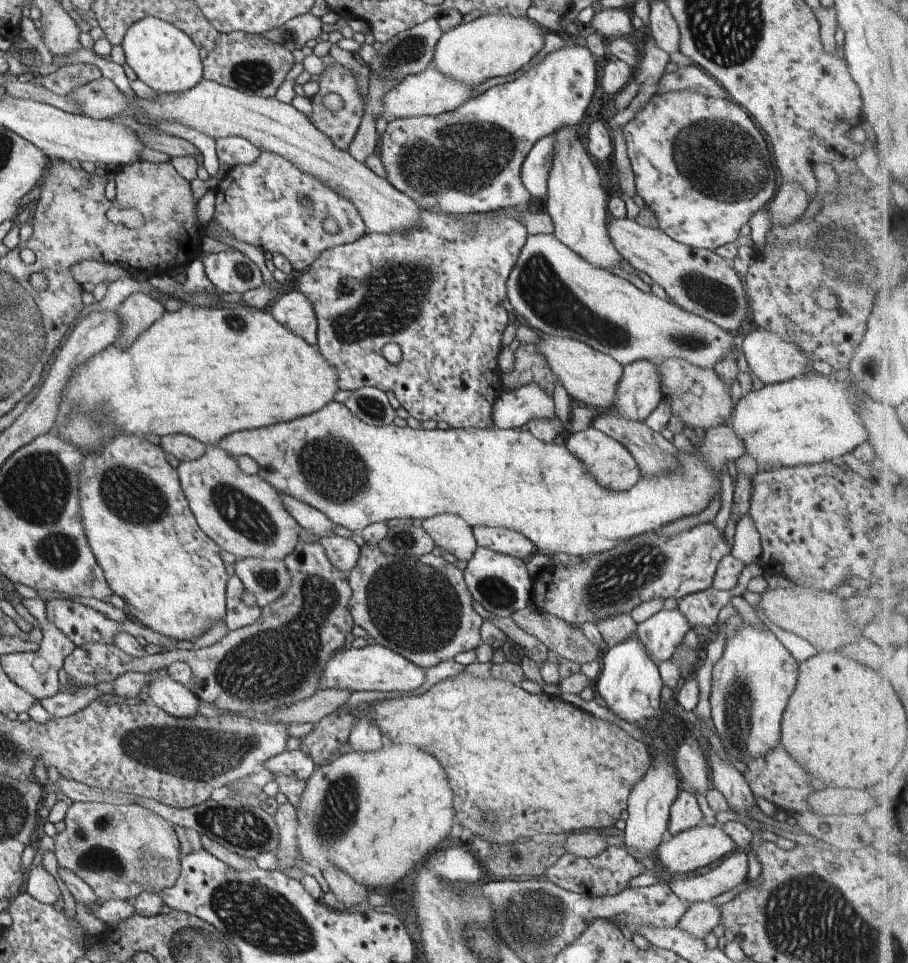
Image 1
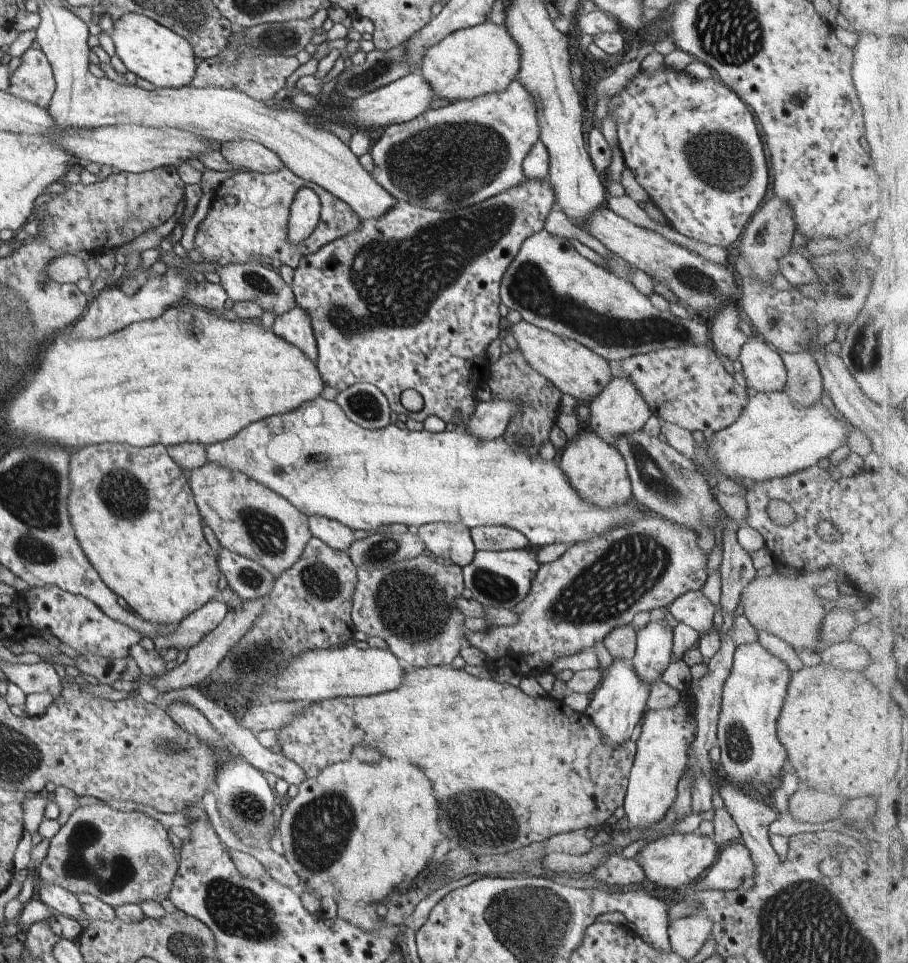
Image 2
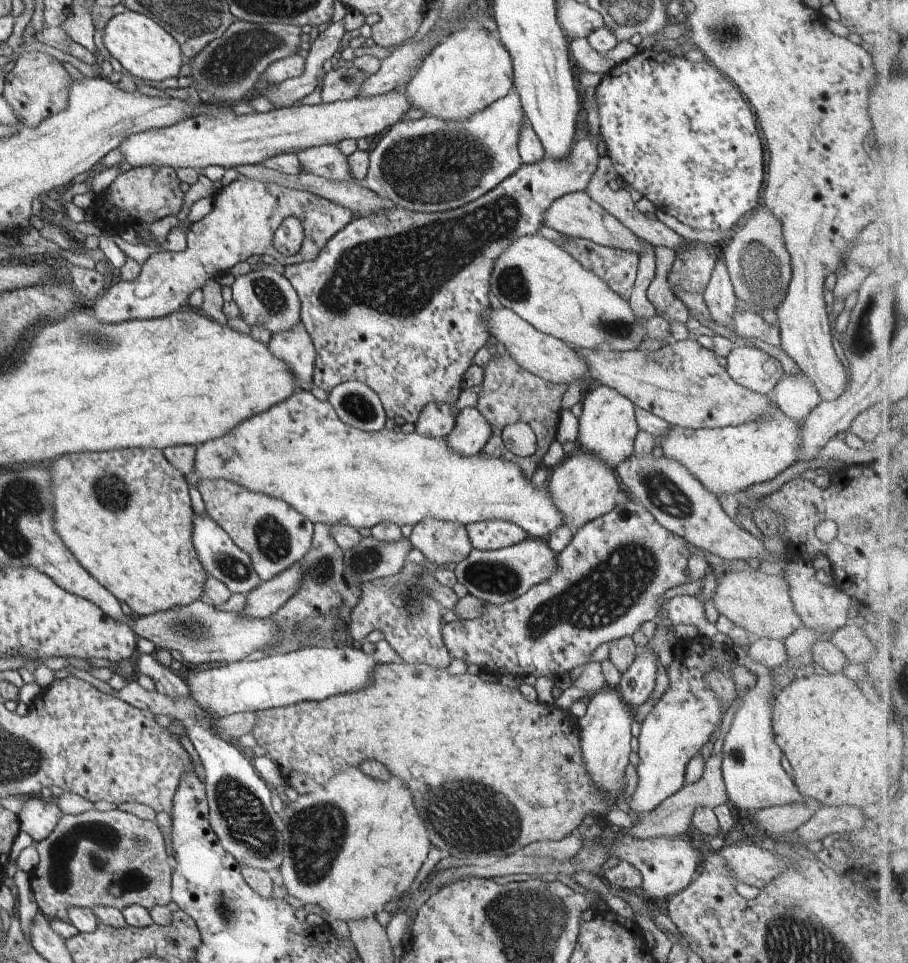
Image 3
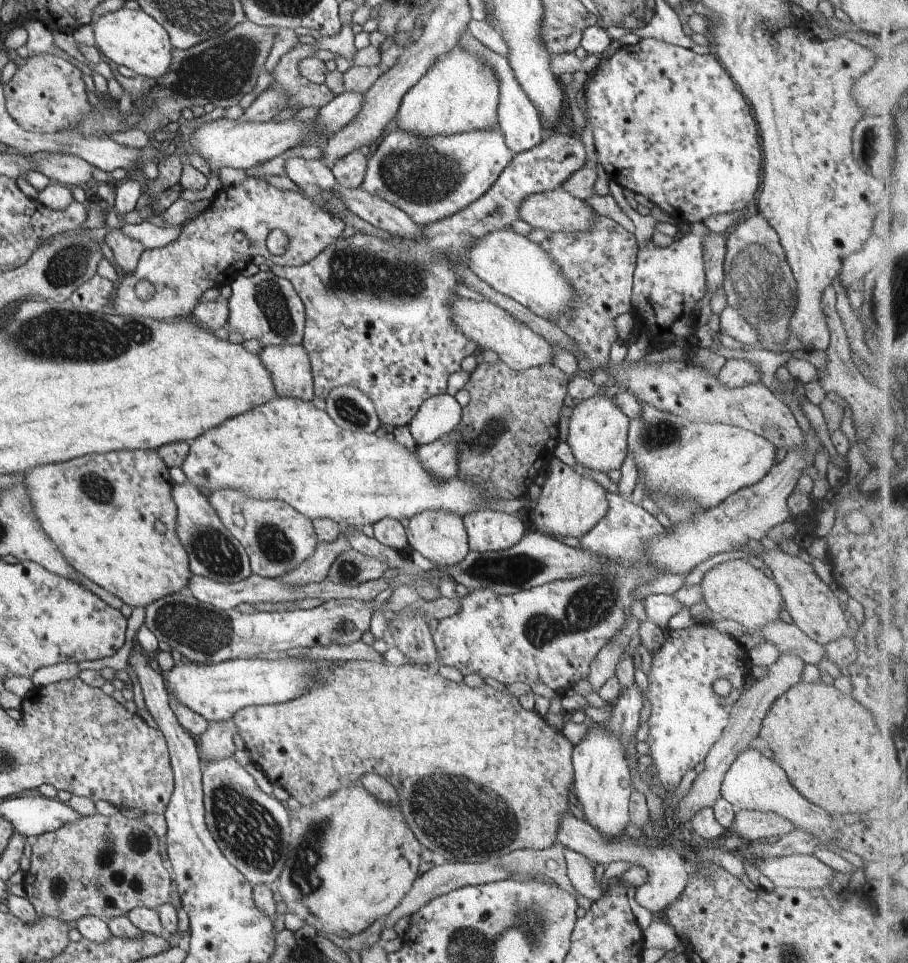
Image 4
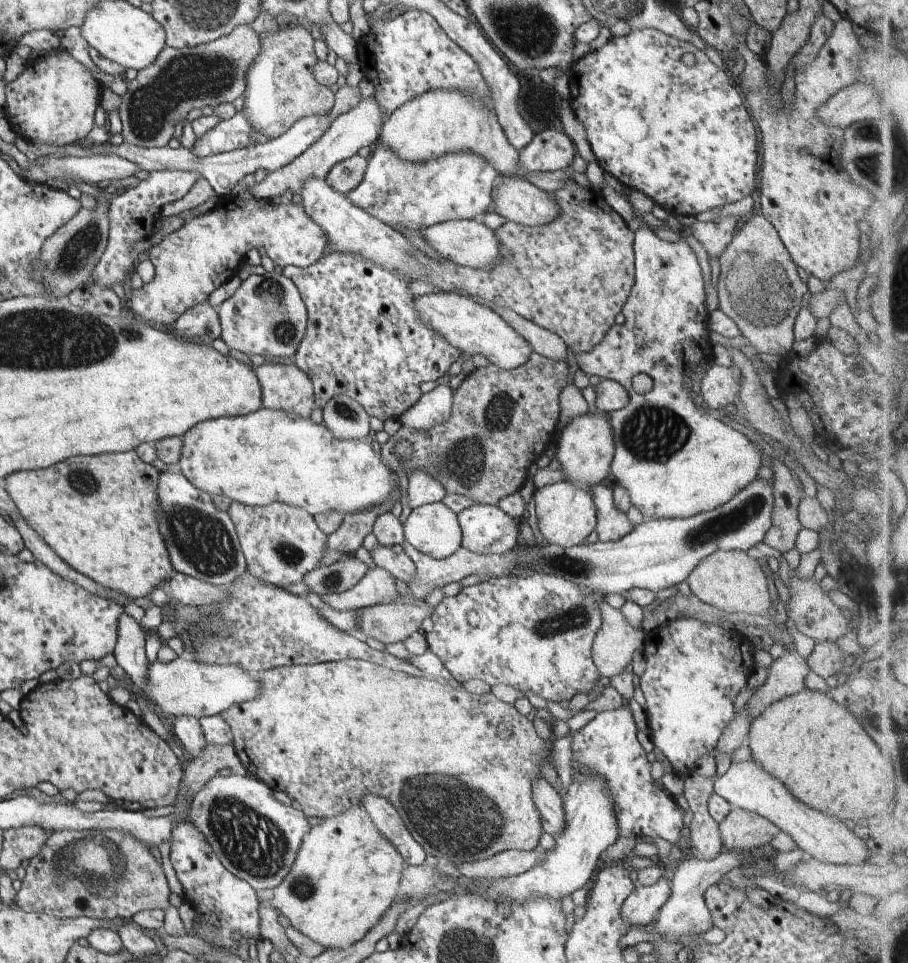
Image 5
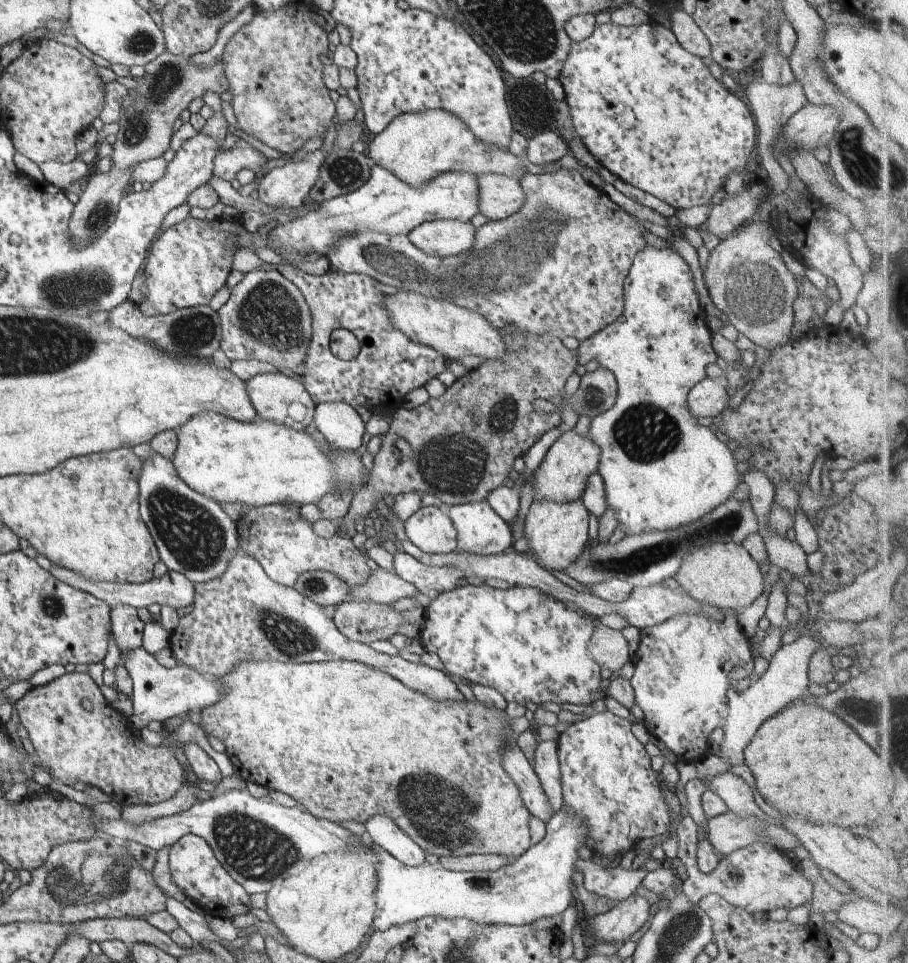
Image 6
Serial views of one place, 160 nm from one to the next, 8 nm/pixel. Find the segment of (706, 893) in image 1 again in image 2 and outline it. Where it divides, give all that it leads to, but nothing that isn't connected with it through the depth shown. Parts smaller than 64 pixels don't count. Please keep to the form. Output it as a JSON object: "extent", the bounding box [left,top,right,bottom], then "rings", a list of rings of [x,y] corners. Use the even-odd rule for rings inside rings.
{"extent":[693,841,755,891],"rings":[[[734,841],[721,848],[718,860],[693,891],[702,889],[736,890],[746,878],[755,878],[755,866],[746,845]]]}

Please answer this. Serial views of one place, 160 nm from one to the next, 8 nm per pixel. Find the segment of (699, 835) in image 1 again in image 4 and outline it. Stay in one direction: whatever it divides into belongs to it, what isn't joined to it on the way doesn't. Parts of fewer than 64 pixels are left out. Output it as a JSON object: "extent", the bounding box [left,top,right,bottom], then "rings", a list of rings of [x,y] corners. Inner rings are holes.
{"extent":[556,811,691,914],"rings":[[[566,811],[559,820],[556,842],[563,847],[583,854],[594,865],[599,863],[606,865],[622,860],[622,862],[643,866],[648,871],[649,877],[643,885],[636,889],[635,899],[642,908],[646,908],[652,914],[664,911],[670,903],[678,899],[691,879],[686,861],[676,850],[665,848],[663,845],[650,848],[627,834],[618,839],[604,839],[593,826],[590,826],[586,821],[579,820],[570,811]]]}

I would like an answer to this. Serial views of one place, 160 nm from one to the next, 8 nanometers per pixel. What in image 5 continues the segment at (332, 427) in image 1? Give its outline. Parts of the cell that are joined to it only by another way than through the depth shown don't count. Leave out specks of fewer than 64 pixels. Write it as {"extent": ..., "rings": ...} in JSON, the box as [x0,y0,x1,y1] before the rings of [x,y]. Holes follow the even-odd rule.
{"extent":[176,407,398,516],"rings":[[[261,407],[260,410],[250,414],[206,419],[196,423],[194,427],[190,427],[190,430],[187,430],[183,434],[182,440],[182,450],[176,468],[188,479],[188,482],[208,494],[224,494],[224,496],[228,496],[230,500],[239,502],[243,505],[261,507],[273,502],[281,502],[293,507],[303,508],[312,516],[330,511],[338,511],[345,516],[345,514],[352,514],[364,509],[371,509],[371,506],[377,505],[378,503],[387,503],[389,494],[398,491],[398,488],[396,488],[396,486],[398,486],[398,477],[396,476],[396,473],[393,473],[387,468],[386,463],[382,462],[381,454],[377,454],[372,450],[370,439],[340,440],[337,439],[323,423],[316,424],[310,417],[302,418],[297,414],[287,413],[286,411],[270,410]]]}

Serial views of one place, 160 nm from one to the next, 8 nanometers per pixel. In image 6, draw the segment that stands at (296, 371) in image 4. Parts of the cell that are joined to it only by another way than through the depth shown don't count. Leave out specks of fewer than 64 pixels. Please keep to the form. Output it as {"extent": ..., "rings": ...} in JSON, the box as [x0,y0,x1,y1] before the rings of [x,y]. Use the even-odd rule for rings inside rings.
{"extent":[245,372,316,431],"rings":[[[278,372],[277,374],[258,374],[245,383],[250,402],[254,405],[258,417],[297,431],[304,431],[313,421],[316,404],[302,382]]]}

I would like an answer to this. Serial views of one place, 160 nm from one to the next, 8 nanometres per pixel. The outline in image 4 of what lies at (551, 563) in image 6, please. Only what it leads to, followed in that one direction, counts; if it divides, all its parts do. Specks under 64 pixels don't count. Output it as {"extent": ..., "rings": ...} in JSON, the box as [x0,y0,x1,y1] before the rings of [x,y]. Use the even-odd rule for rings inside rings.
{"extent":[531,457,607,539],"rings":[[[552,457],[548,470],[540,480],[537,506],[531,510],[532,522],[537,530],[562,539],[564,536],[583,537],[590,532],[607,511],[607,490],[593,479],[586,478],[557,457]]]}

